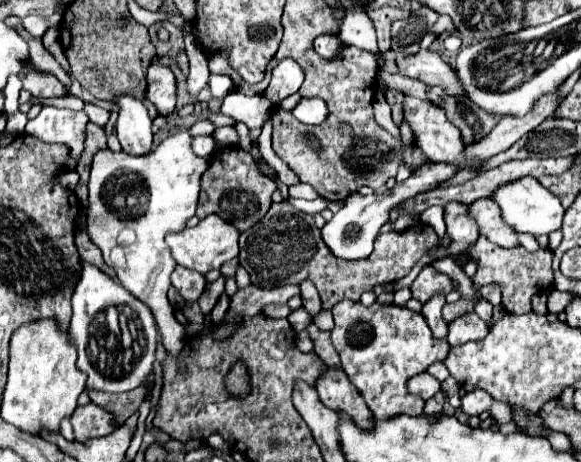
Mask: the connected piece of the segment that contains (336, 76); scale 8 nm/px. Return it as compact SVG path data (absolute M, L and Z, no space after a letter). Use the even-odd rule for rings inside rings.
M350 46L350 48L342 48L338 56L334 56L332 60L324 60L316 56L312 60L312 66L314 70L312 72L308 70L304 74L306 74L306 80L314 80L314 82L310 82L310 86L304 84L302 90L304 90L304 96L316 96L328 104L328 110L330 110L328 118L318 126L308 126L298 122L290 112L282 108L274 108L274 114L272 114L272 122L274 122L272 148L292 170L298 170L302 182L310 184L322 198L336 202L336 200L344 200L360 186L372 186L372 188L384 186L388 178L396 176L400 162L406 162L410 170L426 162L426 156L420 150L404 148L400 140L396 140L386 130L382 130L374 120L372 92L374 92L378 60L374 58L372 52ZM338 122L350 124L354 130L354 136L342 138L336 130ZM304 132L312 132L320 138L324 148L320 156L306 146L302 138Z

